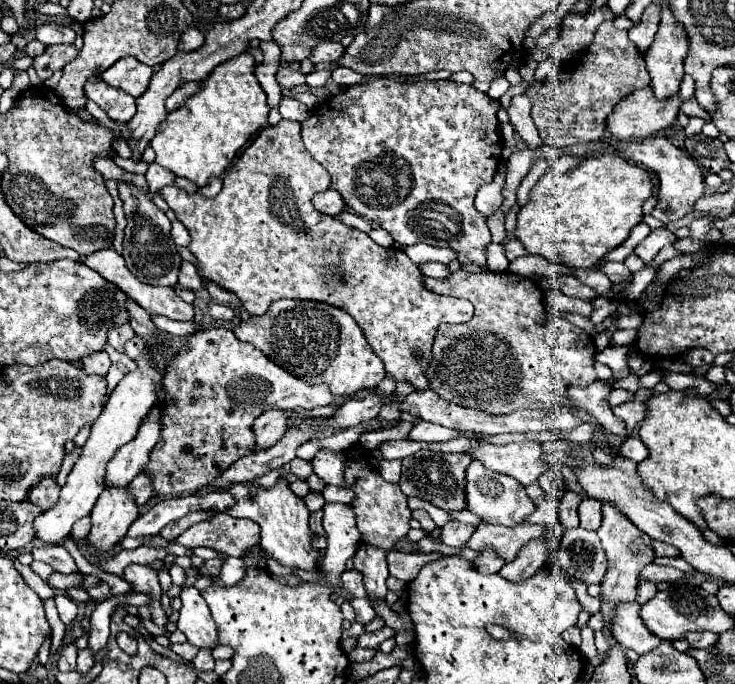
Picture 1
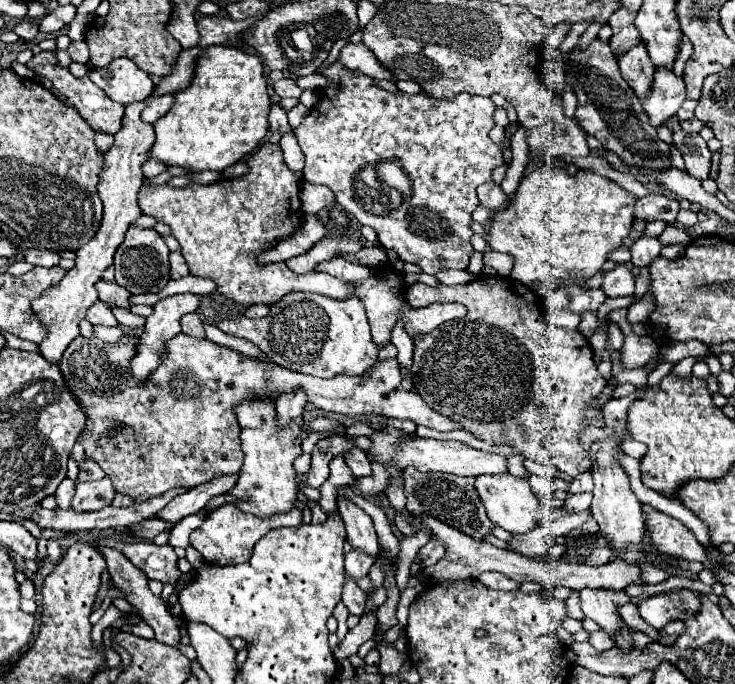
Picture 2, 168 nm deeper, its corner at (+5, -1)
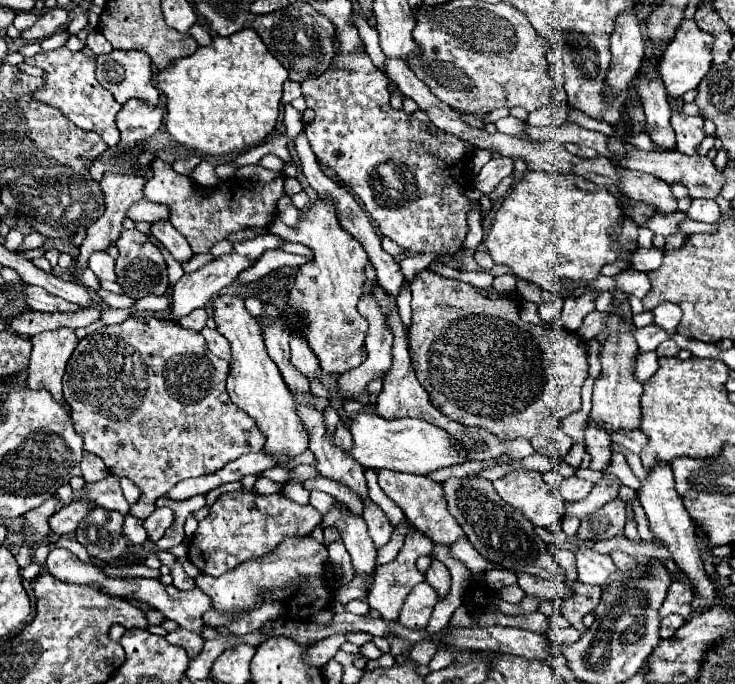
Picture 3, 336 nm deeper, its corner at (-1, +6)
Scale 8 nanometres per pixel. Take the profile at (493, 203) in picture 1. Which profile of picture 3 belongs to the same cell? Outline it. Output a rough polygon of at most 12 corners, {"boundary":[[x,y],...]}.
{"boundary":[[492,157],[480,171],[476,189],[492,193],[514,173],[510,157]]}

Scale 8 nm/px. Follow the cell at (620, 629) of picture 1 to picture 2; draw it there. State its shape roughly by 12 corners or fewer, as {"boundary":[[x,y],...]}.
{"boundary":[[580,590],[584,614],[612,638],[624,628],[620,590]]}

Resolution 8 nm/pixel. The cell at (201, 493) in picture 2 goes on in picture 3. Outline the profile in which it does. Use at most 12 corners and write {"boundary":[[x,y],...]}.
{"boundary":[[168,507],[156,509],[144,521],[148,541],[156,543],[172,525]]}

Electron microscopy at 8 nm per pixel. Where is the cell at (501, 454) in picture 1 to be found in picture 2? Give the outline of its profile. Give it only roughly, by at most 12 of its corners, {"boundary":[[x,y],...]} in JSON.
{"boundary":[[372,436],[370,460],[456,476],[506,474],[506,456],[458,440]]}

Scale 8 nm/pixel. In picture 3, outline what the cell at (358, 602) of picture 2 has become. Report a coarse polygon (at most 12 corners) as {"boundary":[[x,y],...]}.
{"boundary":[[334,501],[323,529],[342,535],[356,573],[372,573],[376,547],[362,515]]}

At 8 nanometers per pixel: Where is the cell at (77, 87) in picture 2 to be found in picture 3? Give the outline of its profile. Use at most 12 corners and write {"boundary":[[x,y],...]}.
{"boundary":[[68,47],[24,59],[44,69],[32,99],[118,143],[120,103],[96,61]]}

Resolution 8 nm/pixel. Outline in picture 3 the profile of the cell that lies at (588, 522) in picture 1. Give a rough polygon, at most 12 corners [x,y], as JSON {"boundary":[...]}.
{"boundary":[[576,475],[564,479],[560,493],[566,501],[582,501],[590,481]]}

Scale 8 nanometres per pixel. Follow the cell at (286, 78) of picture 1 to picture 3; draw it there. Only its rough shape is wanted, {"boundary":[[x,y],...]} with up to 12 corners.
{"boundary":[[286,81],[282,89],[282,103],[300,97],[300,83]]}

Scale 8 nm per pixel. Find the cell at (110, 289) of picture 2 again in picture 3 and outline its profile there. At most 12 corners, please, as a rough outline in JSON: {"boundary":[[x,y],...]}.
{"boundary":[[96,251],[88,267],[98,279],[114,281],[114,259]]}

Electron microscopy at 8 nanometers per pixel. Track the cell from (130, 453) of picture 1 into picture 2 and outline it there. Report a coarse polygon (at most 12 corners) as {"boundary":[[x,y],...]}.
{"boundary":[[110,476],[76,484],[72,508],[100,510],[114,500]]}

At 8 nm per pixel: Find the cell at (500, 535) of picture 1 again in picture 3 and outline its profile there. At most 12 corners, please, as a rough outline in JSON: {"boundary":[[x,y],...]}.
{"boundary":[[604,473],[584,501],[568,503],[566,515],[590,515],[618,499],[620,479]]}

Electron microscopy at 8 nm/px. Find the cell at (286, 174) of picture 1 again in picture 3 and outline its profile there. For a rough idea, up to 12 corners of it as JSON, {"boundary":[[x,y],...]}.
{"boundary":[[162,159],[144,197],[170,205],[194,253],[268,227],[284,177],[202,189]]}

